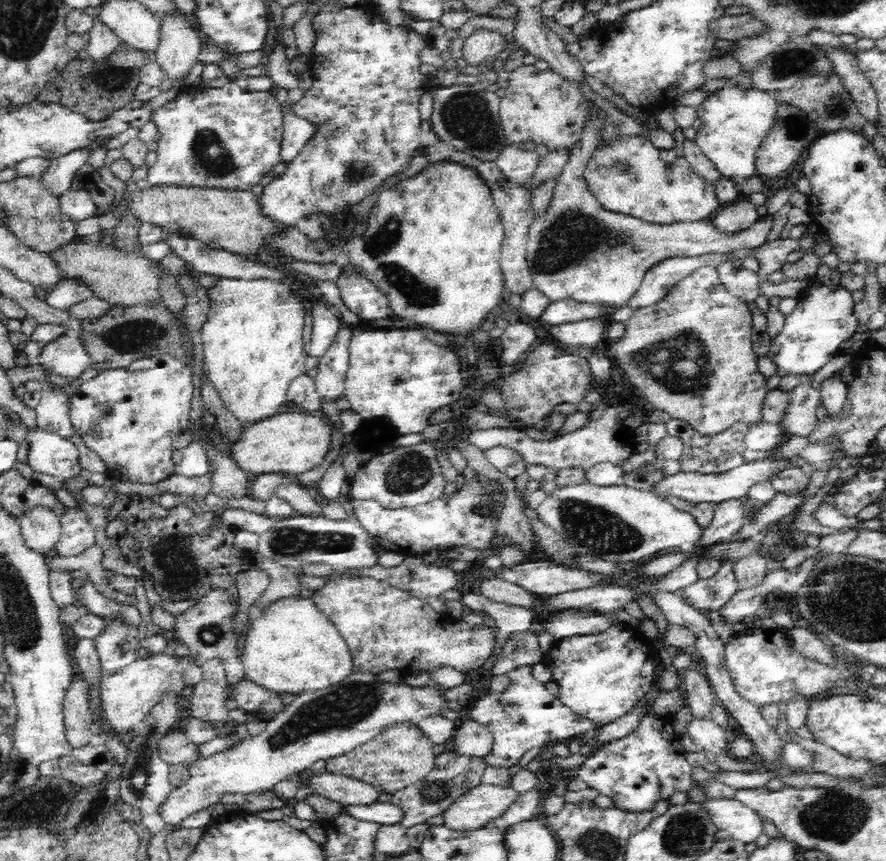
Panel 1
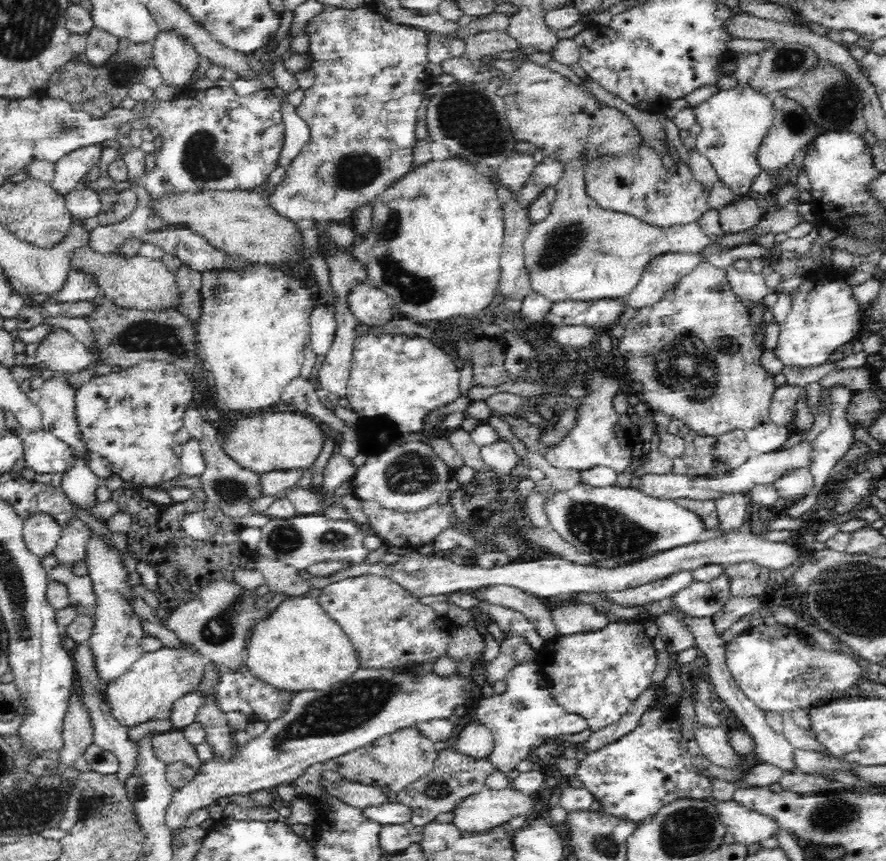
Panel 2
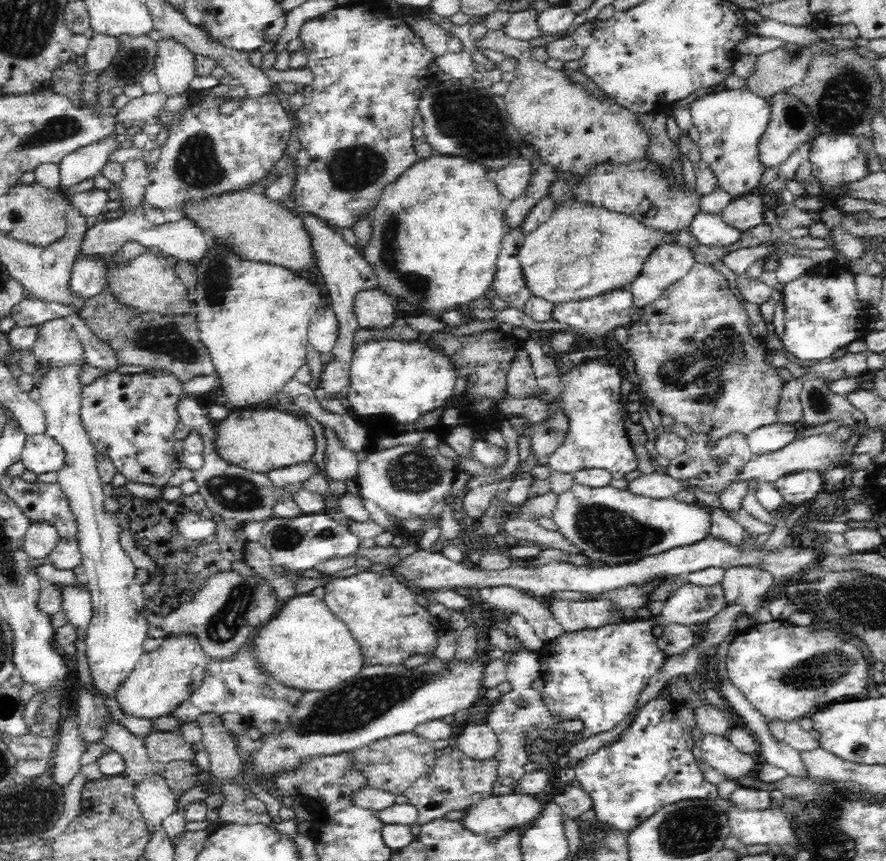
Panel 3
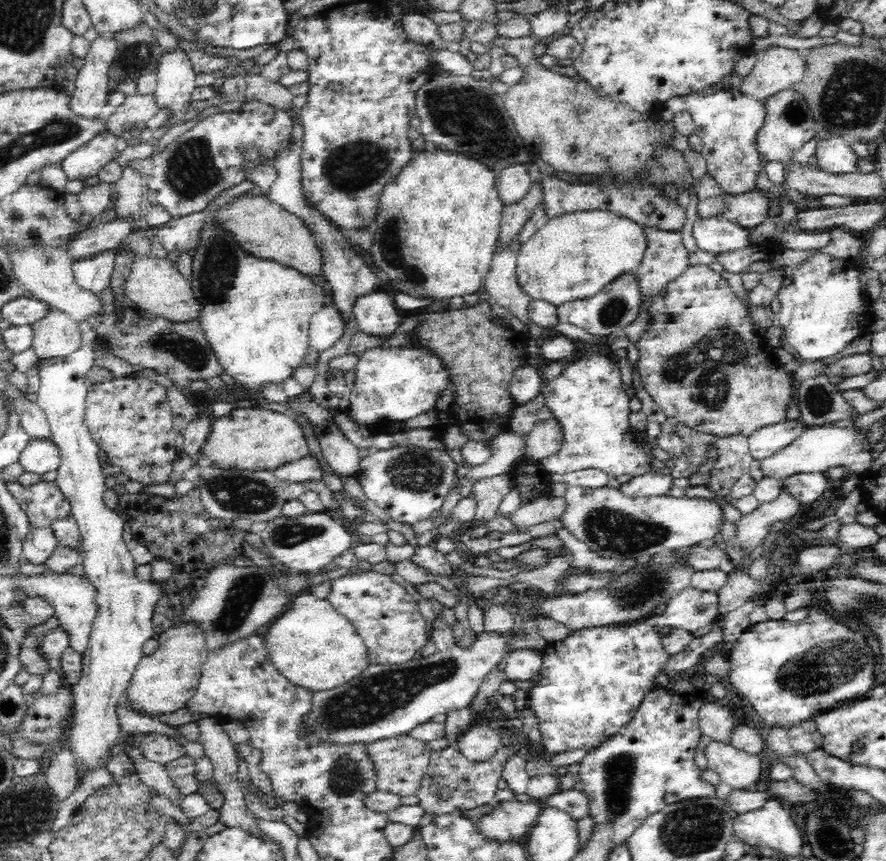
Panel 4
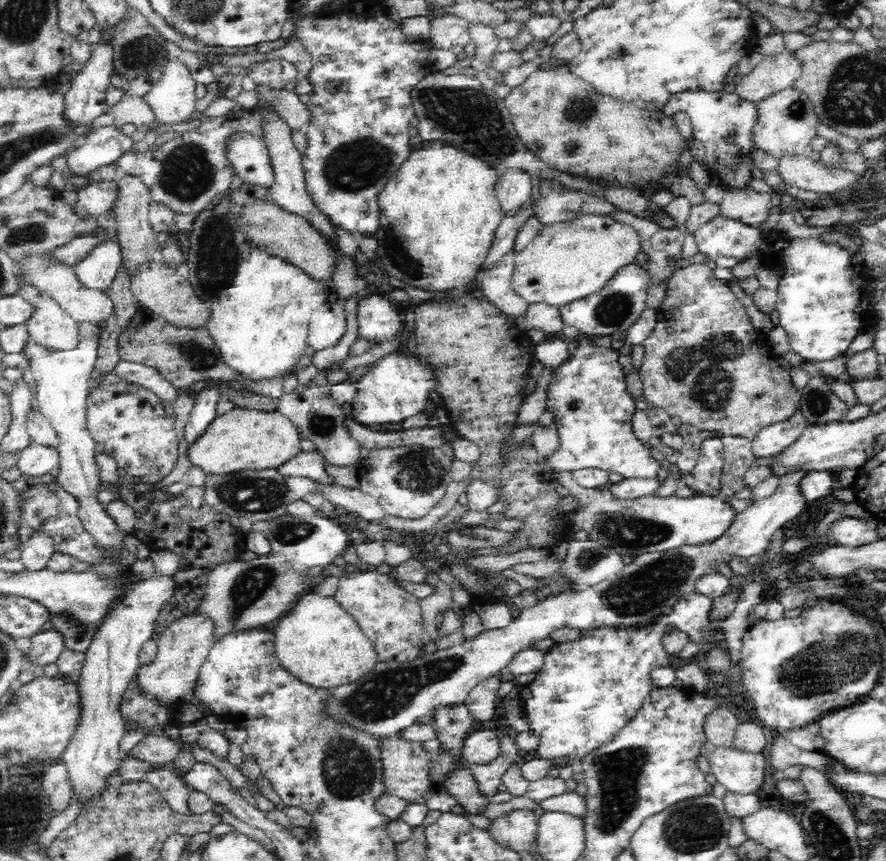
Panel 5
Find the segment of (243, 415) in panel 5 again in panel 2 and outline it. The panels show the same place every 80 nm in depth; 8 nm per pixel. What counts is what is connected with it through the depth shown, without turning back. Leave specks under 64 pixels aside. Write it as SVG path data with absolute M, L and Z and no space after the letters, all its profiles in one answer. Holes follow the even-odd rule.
M268 412L252 419L238 417L226 432L224 454L256 474L271 471L309 471L324 446L326 432L320 422L297 412Z

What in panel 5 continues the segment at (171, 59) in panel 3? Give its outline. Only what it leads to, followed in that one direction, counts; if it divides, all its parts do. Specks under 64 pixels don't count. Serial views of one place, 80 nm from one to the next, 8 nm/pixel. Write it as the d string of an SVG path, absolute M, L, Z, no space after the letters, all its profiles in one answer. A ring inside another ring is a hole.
M167 60L161 68L161 78L146 94L160 126L180 124L195 116L198 98L194 94L196 81L188 66L180 60Z

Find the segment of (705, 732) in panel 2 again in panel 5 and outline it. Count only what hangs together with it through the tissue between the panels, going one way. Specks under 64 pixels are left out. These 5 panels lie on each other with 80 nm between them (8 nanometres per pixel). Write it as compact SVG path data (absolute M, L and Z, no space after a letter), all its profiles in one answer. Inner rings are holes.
M716 746L709 756L710 772L728 791L755 793L764 782L766 759L762 753Z

